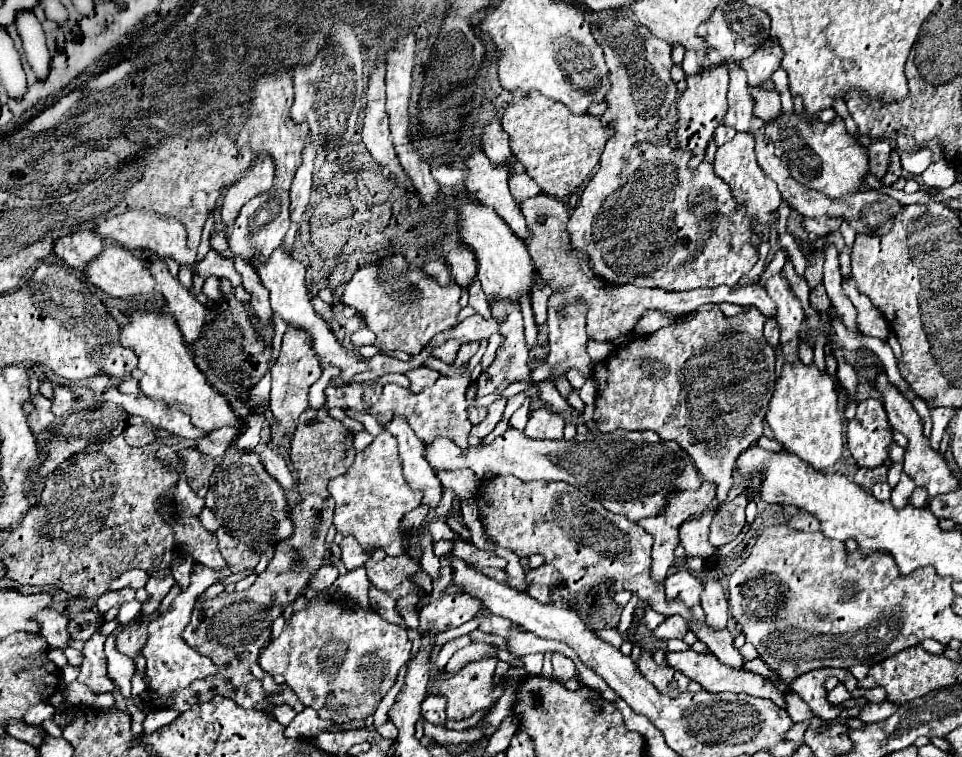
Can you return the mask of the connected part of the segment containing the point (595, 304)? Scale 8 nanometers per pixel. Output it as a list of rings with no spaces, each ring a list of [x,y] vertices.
[[[532,196],[522,202],[522,212],[526,216],[528,228],[532,236],[526,240],[530,256],[534,258],[534,266],[542,270],[542,278],[550,282],[552,290],[566,290],[570,300],[582,298],[590,310],[586,318],[588,336],[598,342],[612,342],[616,336],[632,332],[634,324],[646,310],[664,310],[670,314],[692,312],[702,304],[740,304],[740,306],[756,306],[766,318],[776,318],[776,302],[768,296],[760,282],[744,284],[744,286],[718,286],[718,288],[696,288],[688,292],[666,292],[666,290],[638,290],[636,286],[622,286],[622,290],[606,290],[590,270],[586,270],[586,258],[582,254],[570,254],[570,234],[566,234],[568,210],[566,206],[552,196]]]

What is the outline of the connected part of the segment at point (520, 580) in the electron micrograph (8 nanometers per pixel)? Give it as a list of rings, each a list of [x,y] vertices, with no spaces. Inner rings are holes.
[[[496,546],[494,552],[508,562],[506,568],[504,568],[506,574],[508,574],[508,579],[504,583],[520,592],[526,592],[528,584],[525,578],[525,570],[520,564],[519,557],[514,552],[510,552],[506,548],[498,548],[498,546]]]

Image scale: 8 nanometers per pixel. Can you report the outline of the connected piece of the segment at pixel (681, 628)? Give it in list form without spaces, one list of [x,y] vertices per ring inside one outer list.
[[[670,616],[654,630],[654,634],[658,638],[664,638],[664,640],[682,638],[686,632],[688,632],[688,626],[686,626],[686,620],[682,616]]]

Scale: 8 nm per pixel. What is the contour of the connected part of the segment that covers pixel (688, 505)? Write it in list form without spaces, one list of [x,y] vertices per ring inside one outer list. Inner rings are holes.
[[[704,480],[702,486],[700,486],[696,492],[676,492],[676,494],[670,494],[670,496],[666,498],[666,508],[664,508],[664,512],[660,512],[660,514],[656,514],[656,516],[642,518],[642,520],[638,522],[648,534],[654,536],[652,574],[654,574],[654,580],[656,580],[656,582],[662,582],[662,580],[666,578],[666,572],[668,572],[670,564],[672,564],[674,558],[676,558],[676,556],[674,556],[674,550],[676,550],[676,546],[680,544],[680,538],[678,538],[678,528],[680,528],[680,524],[682,524],[686,518],[704,512],[704,510],[712,504],[714,498],[716,498],[716,484]]]

